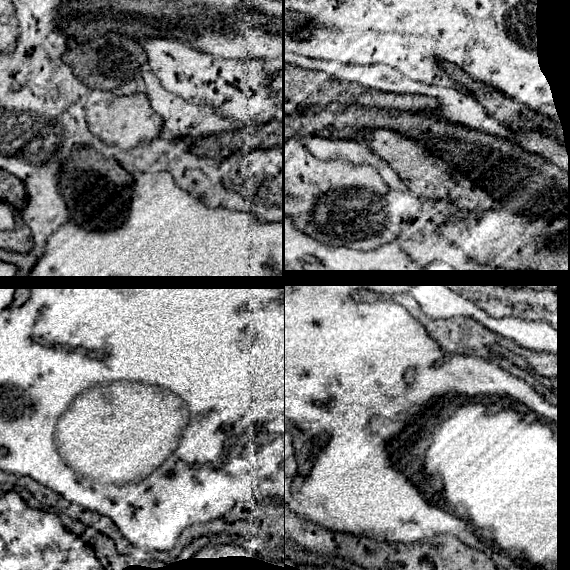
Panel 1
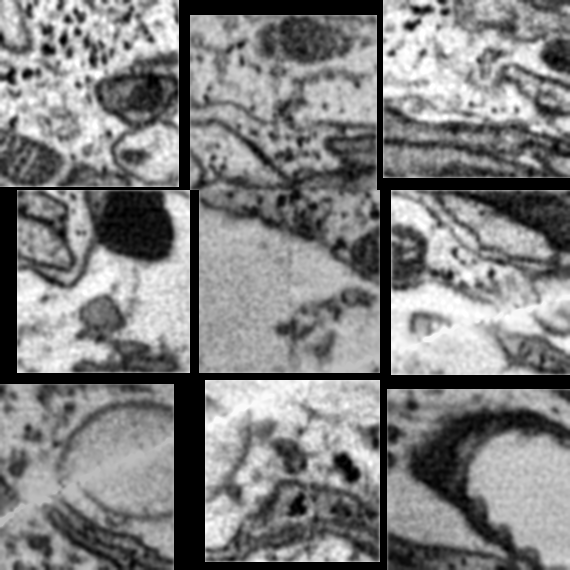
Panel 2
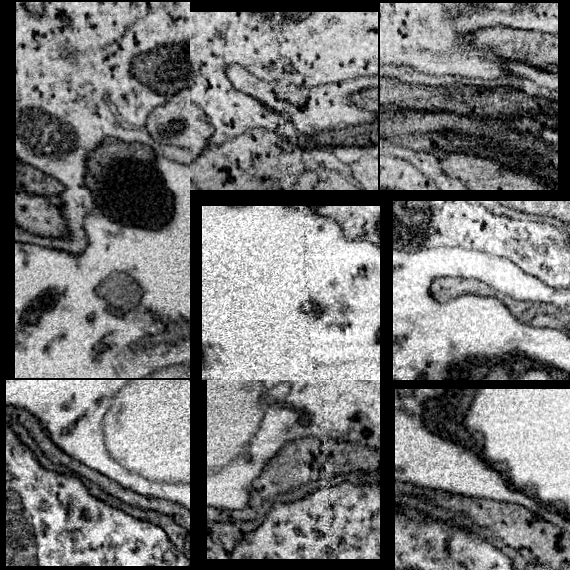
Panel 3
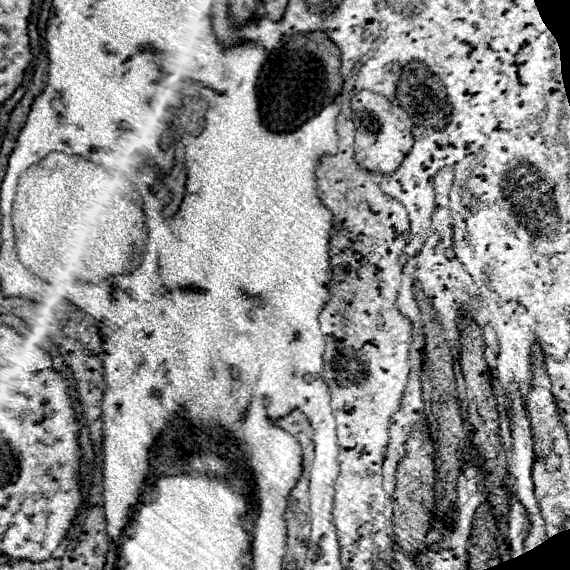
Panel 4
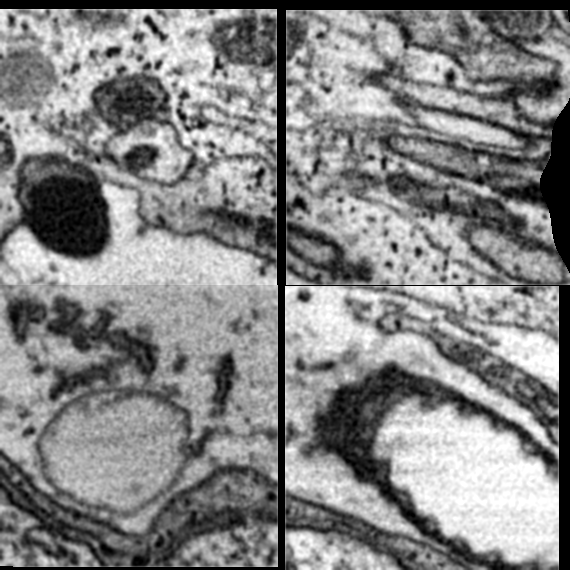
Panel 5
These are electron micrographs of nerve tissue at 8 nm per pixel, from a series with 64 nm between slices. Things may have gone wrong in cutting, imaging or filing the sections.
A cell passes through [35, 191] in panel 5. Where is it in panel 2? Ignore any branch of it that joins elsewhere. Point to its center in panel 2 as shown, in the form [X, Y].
[126, 205]

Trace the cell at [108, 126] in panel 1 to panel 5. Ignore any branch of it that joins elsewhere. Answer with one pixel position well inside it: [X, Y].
[149, 149]

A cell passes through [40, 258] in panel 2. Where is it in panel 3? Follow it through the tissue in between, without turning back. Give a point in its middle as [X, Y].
[38, 215]

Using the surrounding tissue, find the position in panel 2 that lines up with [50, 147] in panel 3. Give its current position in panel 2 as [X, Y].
[16, 167]

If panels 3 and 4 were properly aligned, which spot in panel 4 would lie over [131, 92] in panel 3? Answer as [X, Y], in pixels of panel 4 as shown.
[388, 65]

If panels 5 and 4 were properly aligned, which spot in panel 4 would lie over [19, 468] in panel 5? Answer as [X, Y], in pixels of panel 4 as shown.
[22, 143]

